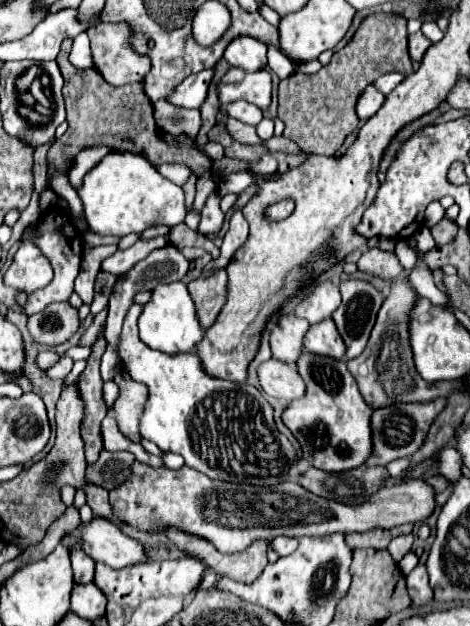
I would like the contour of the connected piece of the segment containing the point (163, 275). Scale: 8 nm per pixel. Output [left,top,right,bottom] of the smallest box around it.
[101,246,189,382]

